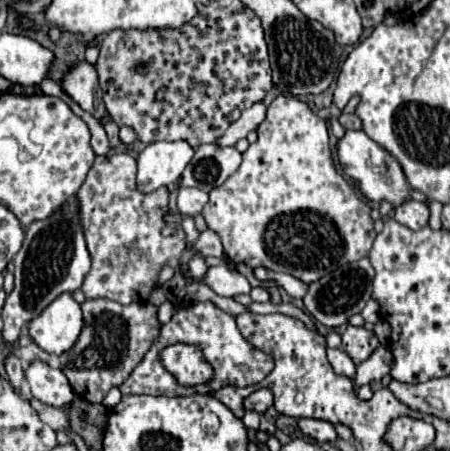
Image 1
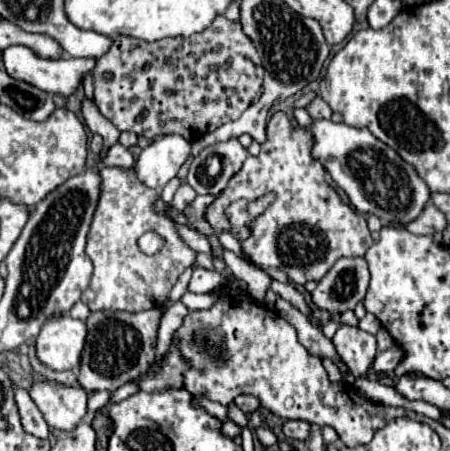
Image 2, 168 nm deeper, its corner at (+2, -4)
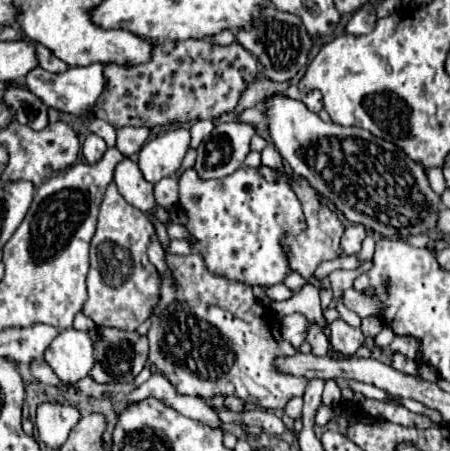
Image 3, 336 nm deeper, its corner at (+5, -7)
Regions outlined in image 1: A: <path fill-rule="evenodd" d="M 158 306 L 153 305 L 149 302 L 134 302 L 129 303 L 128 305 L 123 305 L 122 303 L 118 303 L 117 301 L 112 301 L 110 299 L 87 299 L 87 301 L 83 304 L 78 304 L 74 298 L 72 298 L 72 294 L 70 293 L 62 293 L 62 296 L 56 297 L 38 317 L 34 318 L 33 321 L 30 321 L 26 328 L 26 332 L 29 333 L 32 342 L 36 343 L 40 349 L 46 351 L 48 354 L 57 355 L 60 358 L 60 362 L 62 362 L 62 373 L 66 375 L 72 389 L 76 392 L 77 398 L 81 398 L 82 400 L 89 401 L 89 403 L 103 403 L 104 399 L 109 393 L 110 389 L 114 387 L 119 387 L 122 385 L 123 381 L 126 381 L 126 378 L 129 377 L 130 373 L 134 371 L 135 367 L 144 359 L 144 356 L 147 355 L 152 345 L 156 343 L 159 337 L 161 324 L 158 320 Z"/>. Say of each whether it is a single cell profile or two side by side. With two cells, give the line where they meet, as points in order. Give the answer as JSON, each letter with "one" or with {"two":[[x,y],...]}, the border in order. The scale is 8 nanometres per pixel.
{"A":{"two":[[81,304],[80,310],[83,320],[81,330],[72,347],[59,356]]}}

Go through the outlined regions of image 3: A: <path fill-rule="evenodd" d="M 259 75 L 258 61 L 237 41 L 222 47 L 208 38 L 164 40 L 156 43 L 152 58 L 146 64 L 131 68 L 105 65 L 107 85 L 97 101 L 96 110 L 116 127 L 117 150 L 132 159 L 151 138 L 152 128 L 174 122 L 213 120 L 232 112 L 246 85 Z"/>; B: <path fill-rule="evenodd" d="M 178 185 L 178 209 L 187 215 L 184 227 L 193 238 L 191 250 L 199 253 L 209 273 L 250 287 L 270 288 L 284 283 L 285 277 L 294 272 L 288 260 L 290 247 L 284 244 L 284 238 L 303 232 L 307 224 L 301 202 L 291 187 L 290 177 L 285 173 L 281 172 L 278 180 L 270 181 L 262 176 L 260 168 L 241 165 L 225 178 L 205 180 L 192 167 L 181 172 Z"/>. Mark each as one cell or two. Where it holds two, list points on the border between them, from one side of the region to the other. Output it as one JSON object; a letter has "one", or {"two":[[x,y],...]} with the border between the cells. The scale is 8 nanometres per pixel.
{"A":{"two":[[150,128],[146,126],[125,125],[116,129]]},"B":"one"}

